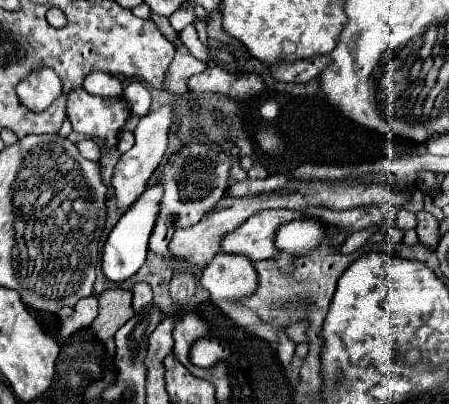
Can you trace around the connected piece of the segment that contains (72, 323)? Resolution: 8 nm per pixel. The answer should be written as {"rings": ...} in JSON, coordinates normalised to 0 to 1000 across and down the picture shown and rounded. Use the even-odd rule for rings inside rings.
{"rings":[[[214,733],[174,743],[174,752],[165,757],[165,777],[143,787],[143,792],[134,792],[129,827],[151,837],[151,832],[160,832],[174,817],[196,812],[205,802],[205,792],[214,787],[214,772],[218,772],[218,738]]]}

